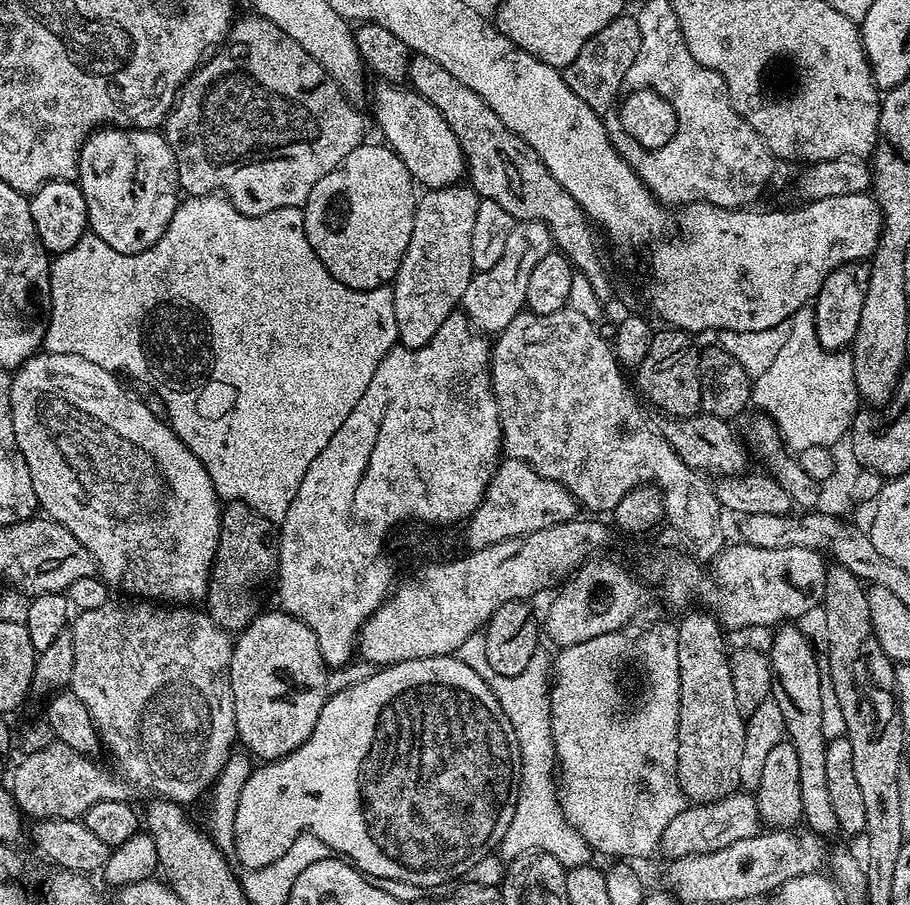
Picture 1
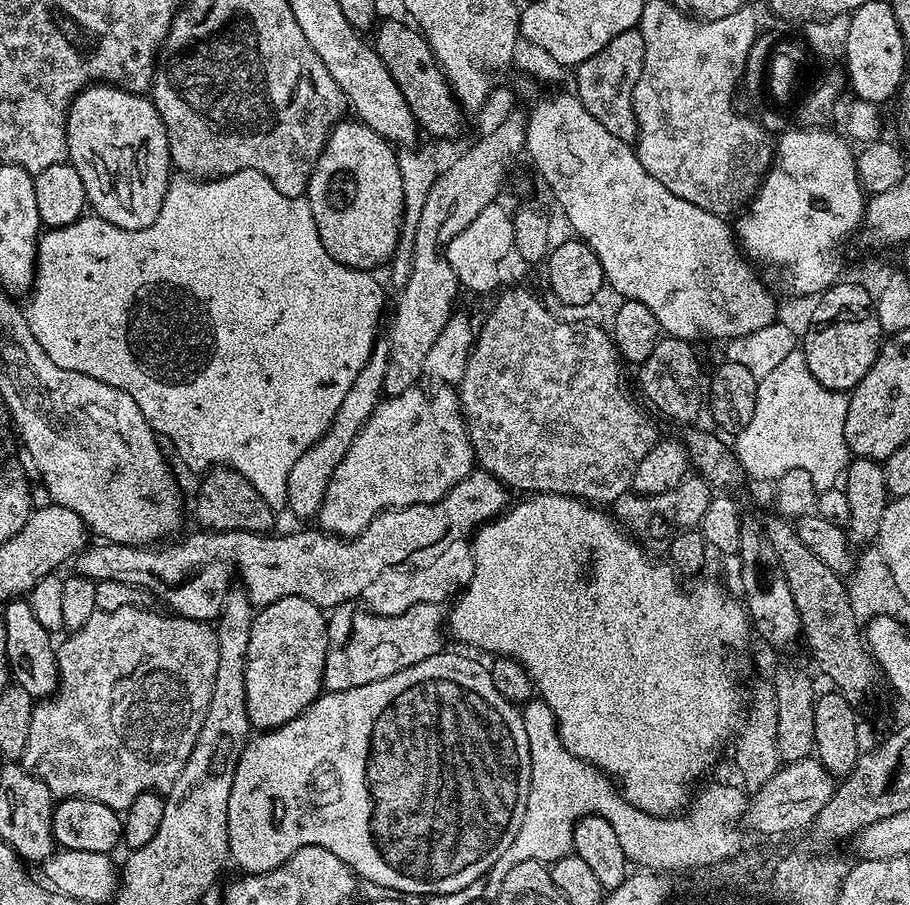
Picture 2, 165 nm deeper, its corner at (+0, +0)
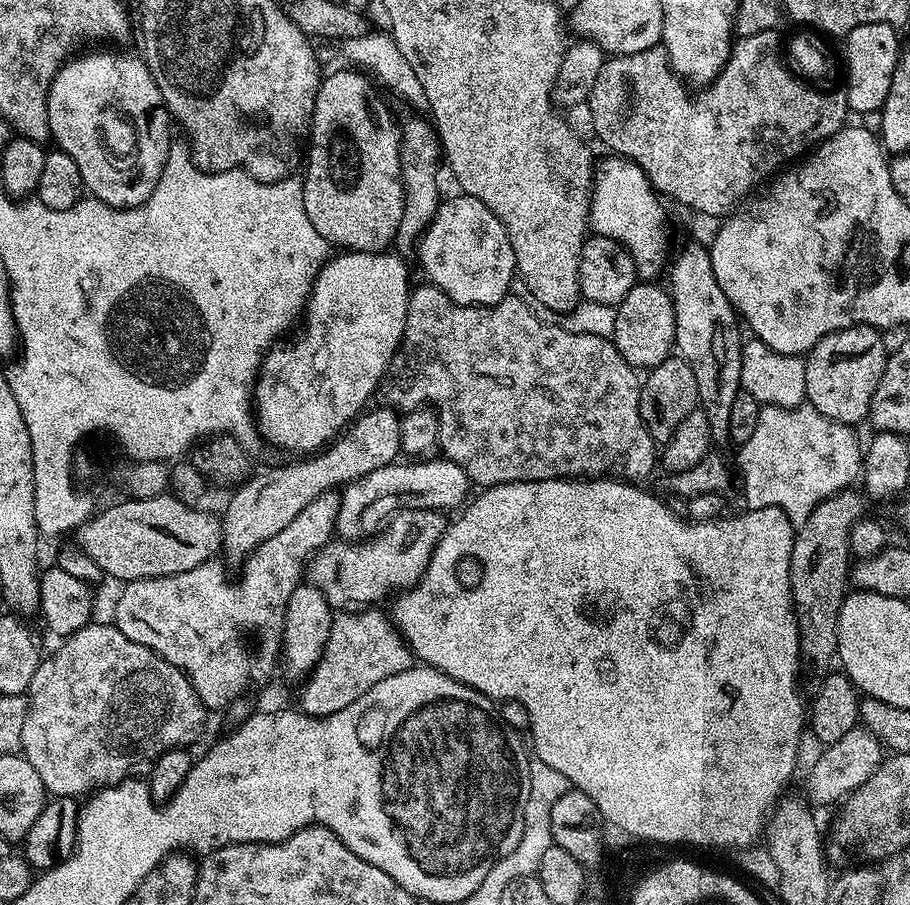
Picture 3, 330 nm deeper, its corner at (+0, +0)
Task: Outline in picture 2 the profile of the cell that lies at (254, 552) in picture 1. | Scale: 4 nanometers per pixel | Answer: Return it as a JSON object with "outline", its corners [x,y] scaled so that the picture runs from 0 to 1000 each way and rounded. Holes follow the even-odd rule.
{"outline":[[[238,515],[230,517],[227,522],[219,527],[220,540],[215,544],[215,575],[221,585],[230,588],[284,588],[295,590],[300,587],[299,583],[303,579],[303,570],[300,558],[292,555],[292,550],[288,550],[288,546],[284,546],[284,541],[279,541],[276,533],[268,527],[262,519],[256,517],[247,517]]]}

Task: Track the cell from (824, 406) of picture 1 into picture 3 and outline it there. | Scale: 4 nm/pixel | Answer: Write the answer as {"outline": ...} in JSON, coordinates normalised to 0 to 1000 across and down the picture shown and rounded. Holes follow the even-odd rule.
{"outline":[[[887,444],[869,452],[836,452],[829,478],[810,499],[819,558],[826,562],[859,562],[874,585],[885,579],[903,554],[933,540],[948,518],[948,498],[940,474],[908,462]]]}

